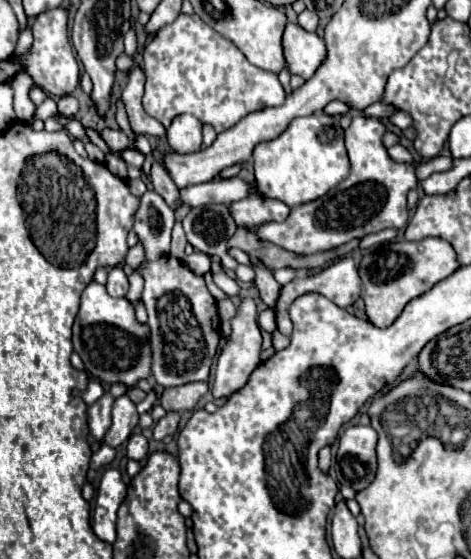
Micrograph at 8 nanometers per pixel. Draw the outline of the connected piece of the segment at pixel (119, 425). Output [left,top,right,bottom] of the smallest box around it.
[103,395,139,447]

